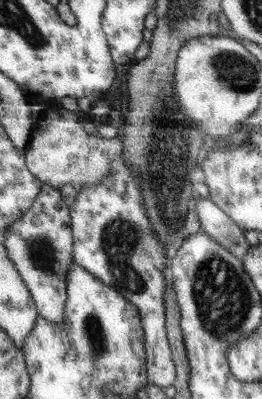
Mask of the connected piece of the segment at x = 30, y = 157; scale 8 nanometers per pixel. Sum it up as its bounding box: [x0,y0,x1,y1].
[24,108,123,194]

